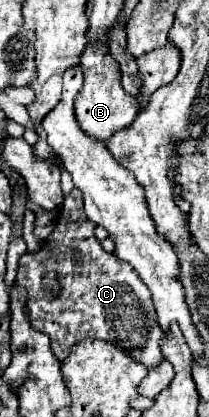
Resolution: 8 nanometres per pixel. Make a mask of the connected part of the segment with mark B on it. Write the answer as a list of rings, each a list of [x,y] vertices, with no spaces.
[[[84,49],[82,53],[82,71],[84,71],[84,85],[76,97],[76,119],[82,127],[82,131],[90,137],[94,137],[100,143],[108,143],[108,139],[126,127],[132,125],[132,121],[138,115],[138,101],[126,93],[120,85],[120,69],[114,57],[100,49]]]

